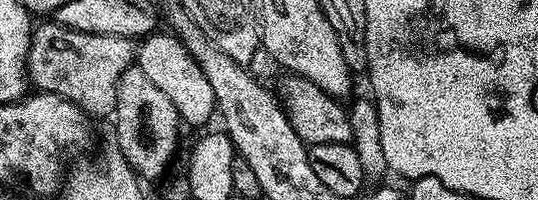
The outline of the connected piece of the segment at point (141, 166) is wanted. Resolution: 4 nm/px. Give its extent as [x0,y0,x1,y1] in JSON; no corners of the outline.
[115,67,181,182]

